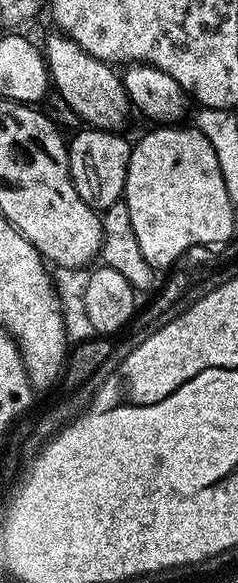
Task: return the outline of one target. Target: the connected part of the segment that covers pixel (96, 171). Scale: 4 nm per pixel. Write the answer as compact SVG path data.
M84 128L67 143L68 167L72 173L72 183L82 196L85 204L103 212L107 206L121 201L128 175L128 161L132 155L132 146L123 138L123 133L111 130Z

